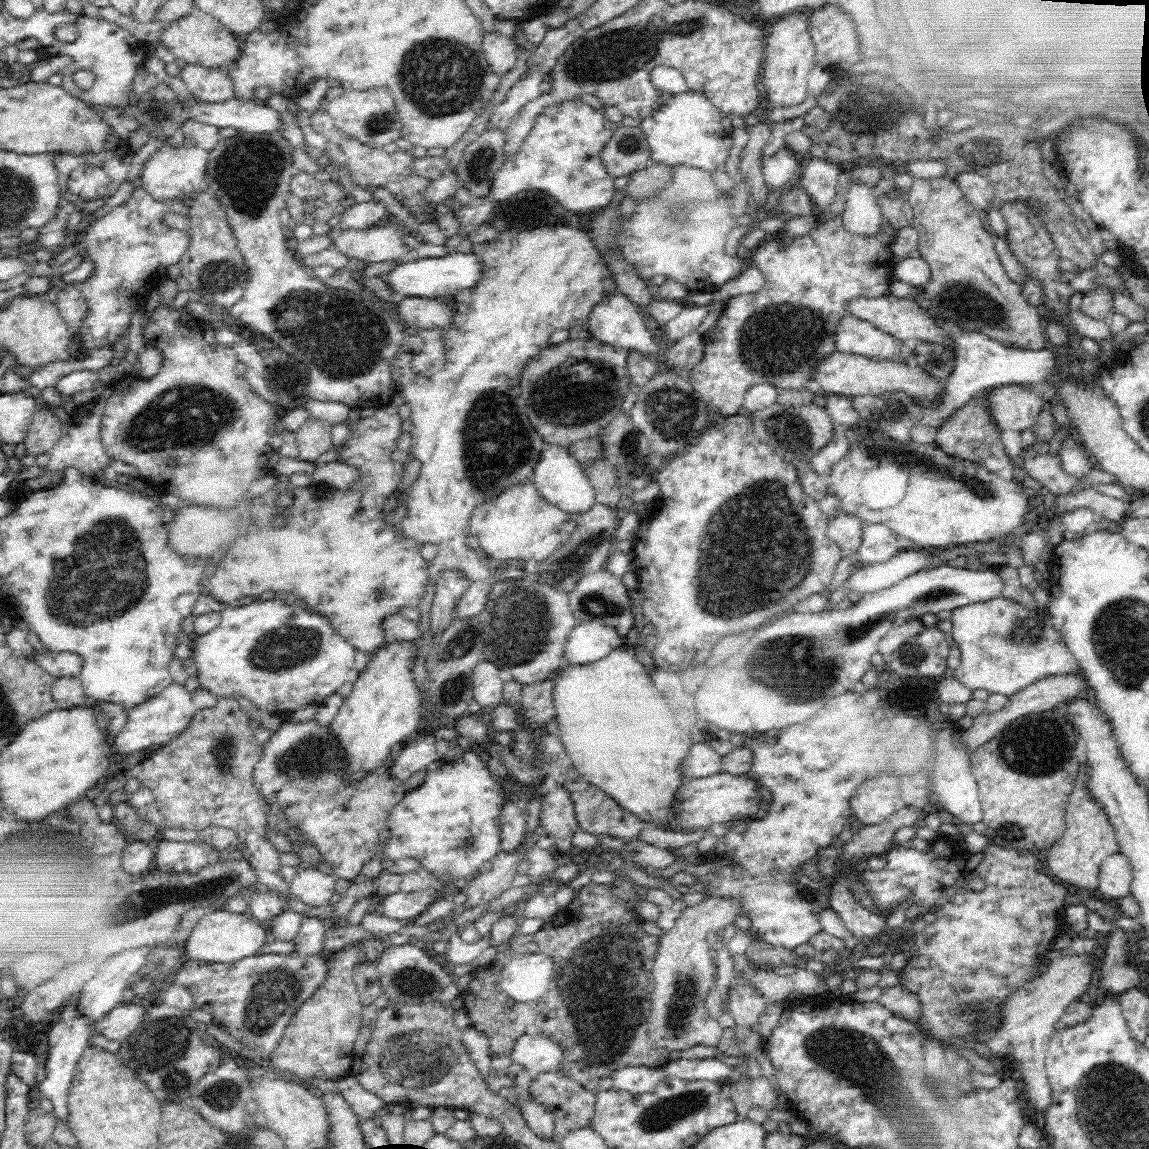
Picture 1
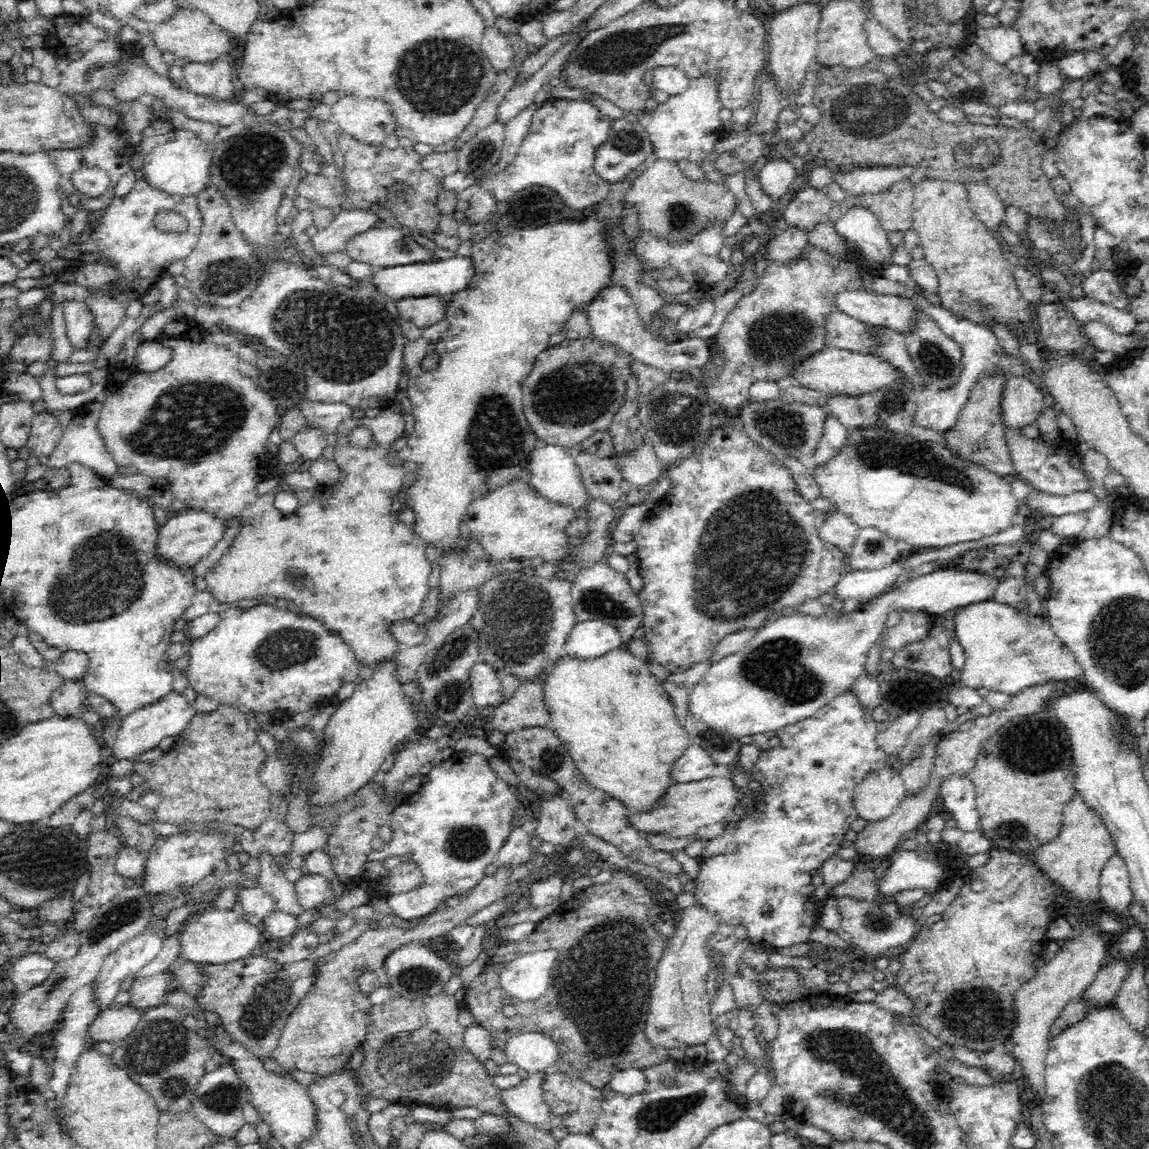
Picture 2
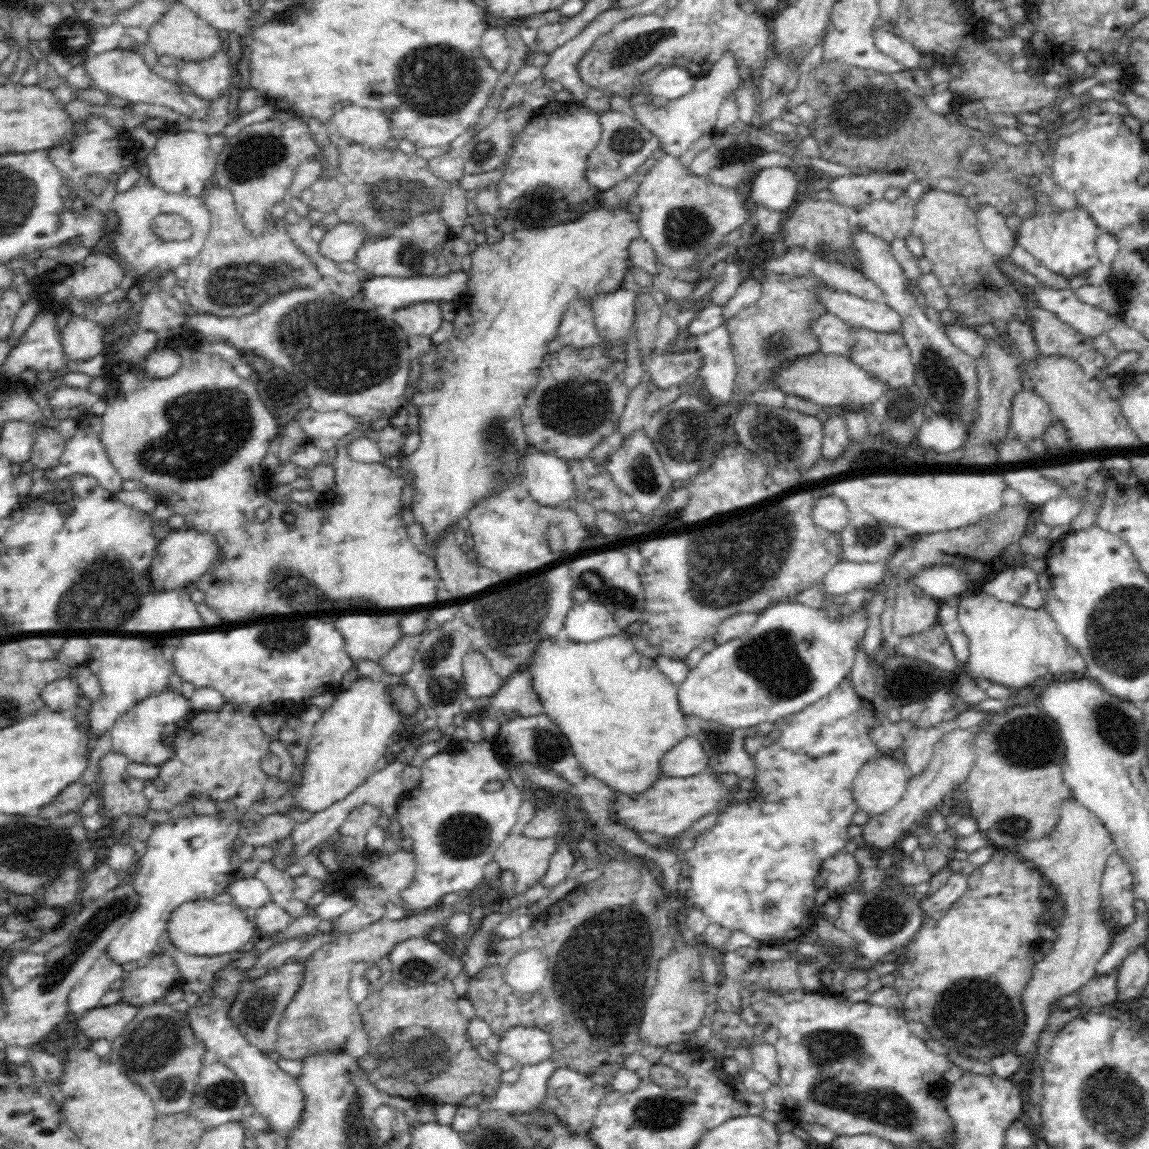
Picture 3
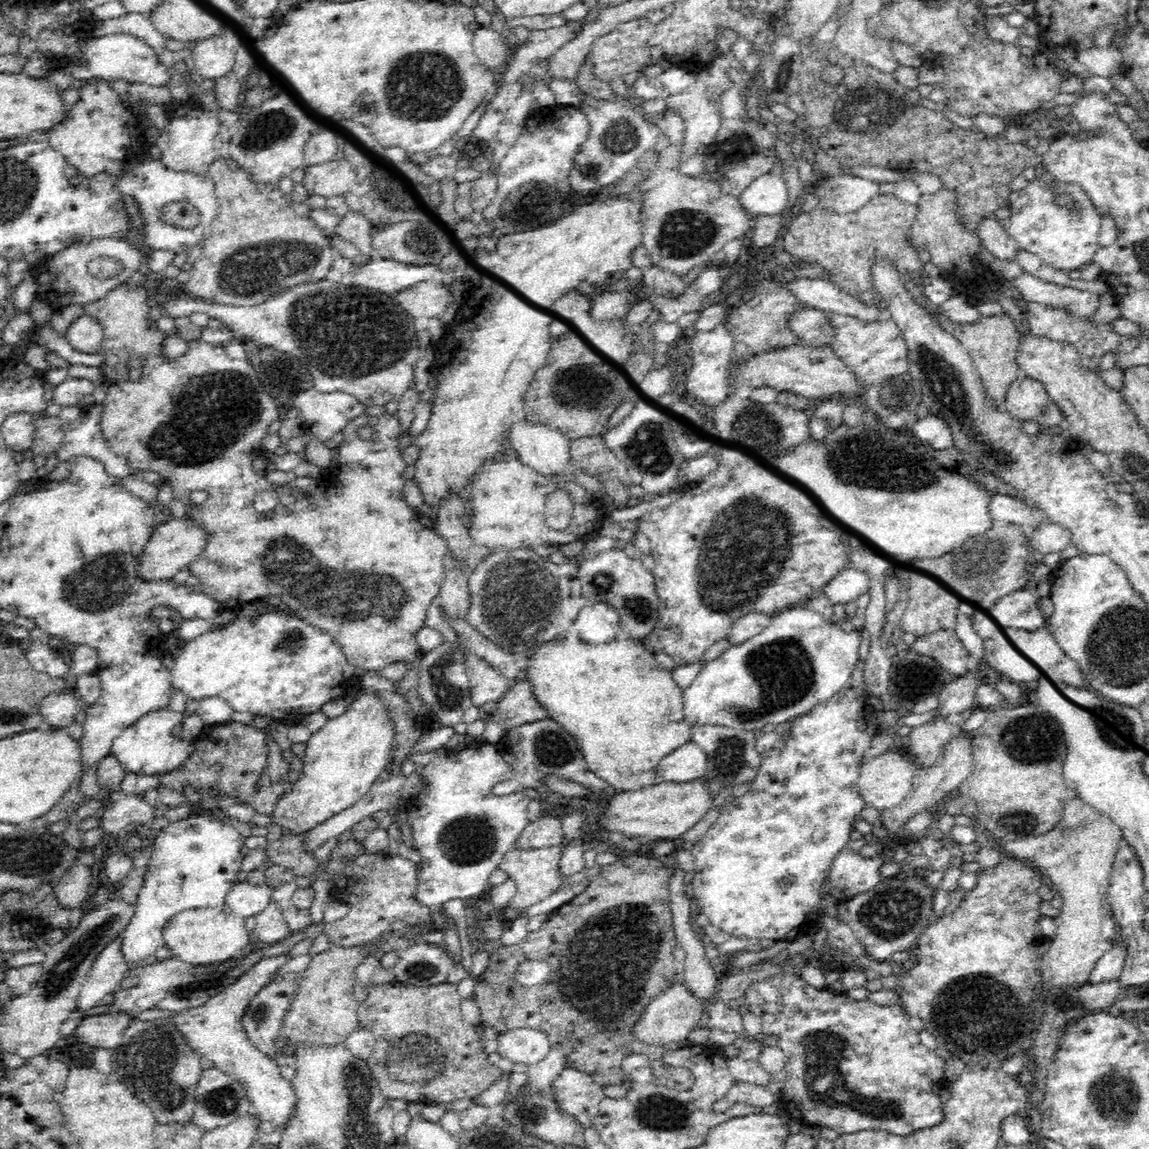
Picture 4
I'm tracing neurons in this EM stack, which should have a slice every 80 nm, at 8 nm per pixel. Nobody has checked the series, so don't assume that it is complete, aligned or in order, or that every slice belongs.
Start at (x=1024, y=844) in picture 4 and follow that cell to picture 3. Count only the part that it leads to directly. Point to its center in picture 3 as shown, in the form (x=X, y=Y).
(x=1073, y=858)

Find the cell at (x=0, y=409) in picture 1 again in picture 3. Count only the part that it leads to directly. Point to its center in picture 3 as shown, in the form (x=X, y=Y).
(x=18, y=440)

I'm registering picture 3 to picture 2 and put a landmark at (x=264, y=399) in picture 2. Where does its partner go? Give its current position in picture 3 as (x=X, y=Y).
(x=266, y=409)

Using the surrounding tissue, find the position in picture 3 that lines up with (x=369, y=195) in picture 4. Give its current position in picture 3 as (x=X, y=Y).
(x=360, y=214)

